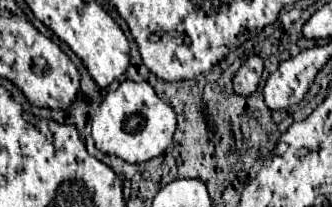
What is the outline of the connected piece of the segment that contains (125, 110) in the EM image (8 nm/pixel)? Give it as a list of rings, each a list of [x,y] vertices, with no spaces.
[[[123,80],[117,90],[107,92],[97,114],[93,116],[93,140],[95,146],[105,152],[119,156],[131,164],[147,162],[171,144],[173,132],[177,128],[175,112],[165,104],[147,82]]]

